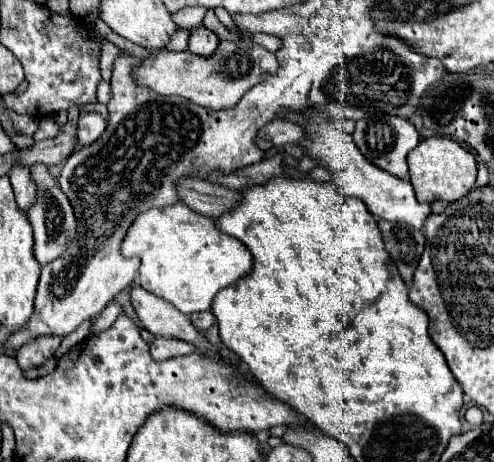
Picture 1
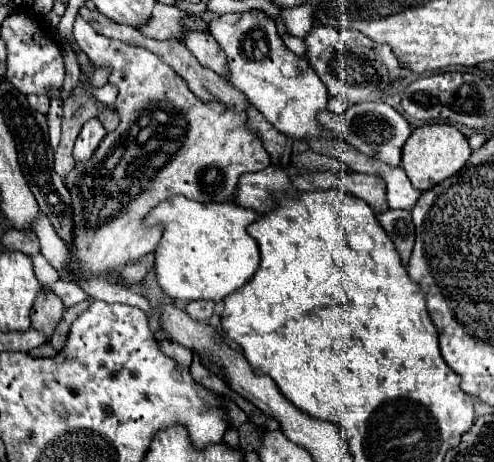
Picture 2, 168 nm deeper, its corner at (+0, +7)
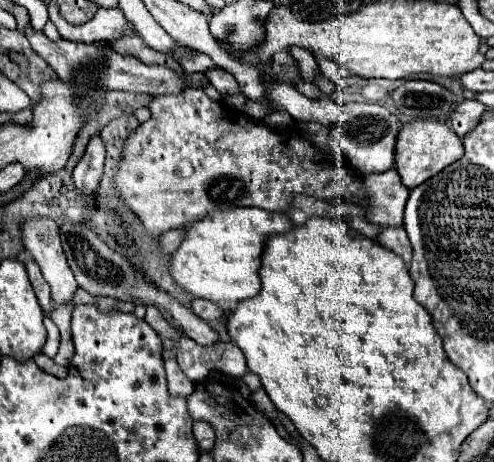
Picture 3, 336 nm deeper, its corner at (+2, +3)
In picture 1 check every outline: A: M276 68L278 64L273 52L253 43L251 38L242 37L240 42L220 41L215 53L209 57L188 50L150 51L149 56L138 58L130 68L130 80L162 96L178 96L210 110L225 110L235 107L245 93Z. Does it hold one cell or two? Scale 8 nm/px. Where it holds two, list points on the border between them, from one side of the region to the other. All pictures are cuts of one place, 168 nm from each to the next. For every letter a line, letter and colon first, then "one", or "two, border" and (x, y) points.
A: one

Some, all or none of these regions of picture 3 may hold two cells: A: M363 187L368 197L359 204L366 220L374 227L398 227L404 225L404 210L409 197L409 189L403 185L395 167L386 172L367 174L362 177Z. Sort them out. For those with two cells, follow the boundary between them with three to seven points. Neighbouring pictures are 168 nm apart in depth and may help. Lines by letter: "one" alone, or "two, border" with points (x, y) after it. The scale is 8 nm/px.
A: one

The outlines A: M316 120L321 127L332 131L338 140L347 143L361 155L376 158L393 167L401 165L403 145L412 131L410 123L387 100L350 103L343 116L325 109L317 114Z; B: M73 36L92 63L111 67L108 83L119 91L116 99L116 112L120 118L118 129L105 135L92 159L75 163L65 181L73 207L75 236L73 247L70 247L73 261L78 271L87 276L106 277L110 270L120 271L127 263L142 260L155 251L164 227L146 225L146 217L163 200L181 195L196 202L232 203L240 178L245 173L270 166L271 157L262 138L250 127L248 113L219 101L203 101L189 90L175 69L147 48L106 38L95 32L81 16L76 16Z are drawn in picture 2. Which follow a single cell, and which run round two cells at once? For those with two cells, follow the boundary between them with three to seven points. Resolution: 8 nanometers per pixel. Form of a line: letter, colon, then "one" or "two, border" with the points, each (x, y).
A: one
B: one

